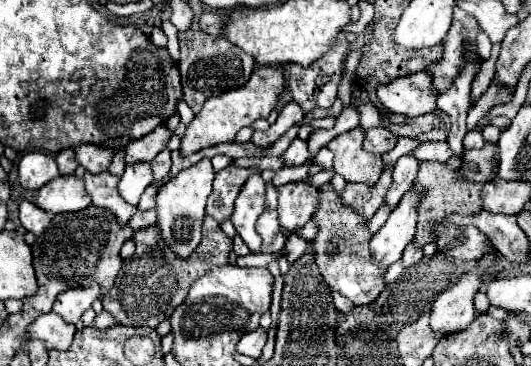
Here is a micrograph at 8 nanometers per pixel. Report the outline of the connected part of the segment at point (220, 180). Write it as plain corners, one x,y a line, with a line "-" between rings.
229,165
227,169
219,171
213,181
213,193
207,199
207,213
211,217
215,217
217,221
231,217
233,203
241,191
241,187
253,173
259,173
259,169
255,169
255,167
237,169
233,165

